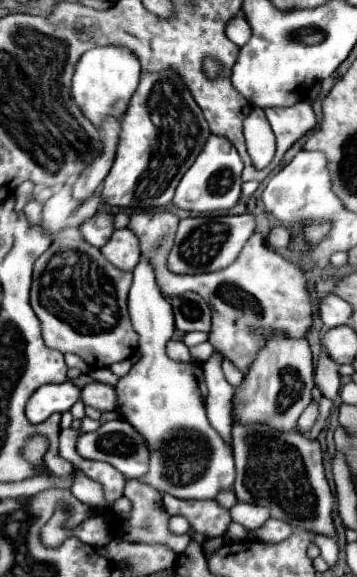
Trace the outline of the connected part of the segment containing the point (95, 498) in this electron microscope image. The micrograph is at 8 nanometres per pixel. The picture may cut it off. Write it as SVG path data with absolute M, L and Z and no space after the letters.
M75 469L75 473L73 473L71 493L79 501L83 501L91 507L103 507L103 491L101 491L99 483L87 479L87 475L83 475L83 471L79 471L79 469Z

